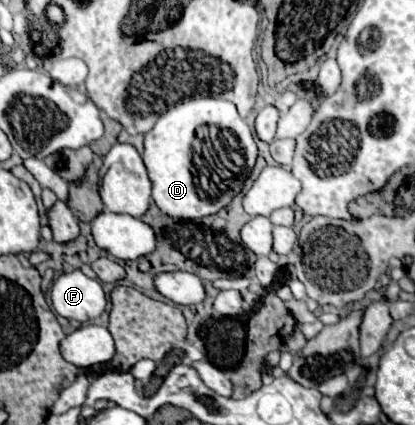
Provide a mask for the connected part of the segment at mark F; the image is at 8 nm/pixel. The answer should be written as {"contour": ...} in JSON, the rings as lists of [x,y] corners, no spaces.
{"contour":[[[71,271],[53,281],[51,303],[57,315],[85,323],[105,311],[107,299],[99,281],[85,277],[81,271]]]}

